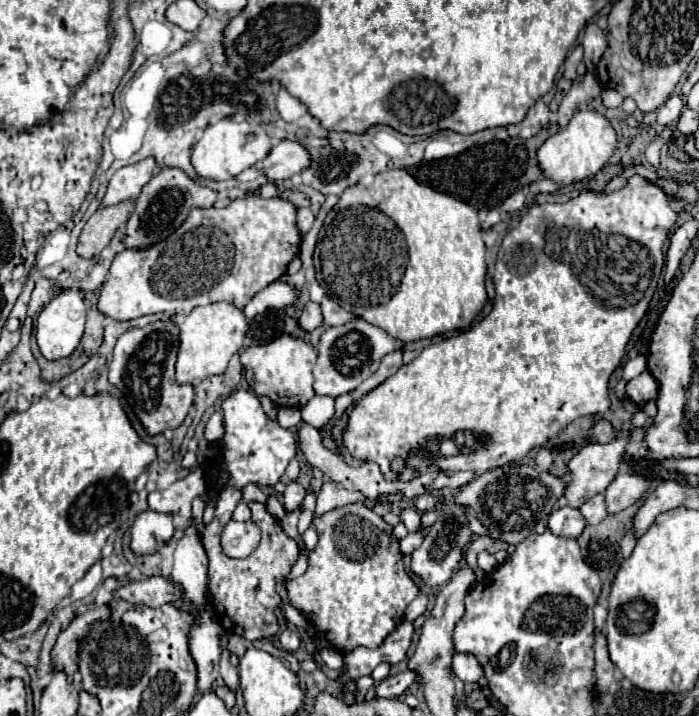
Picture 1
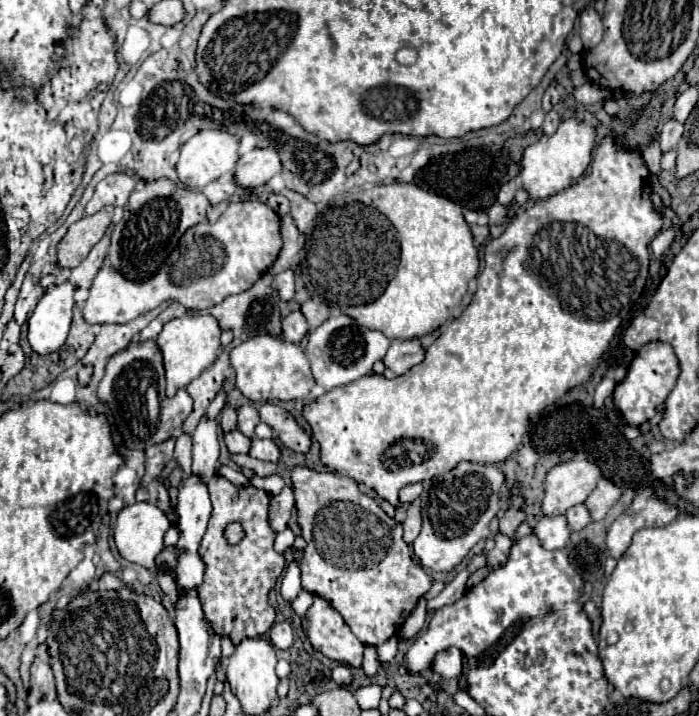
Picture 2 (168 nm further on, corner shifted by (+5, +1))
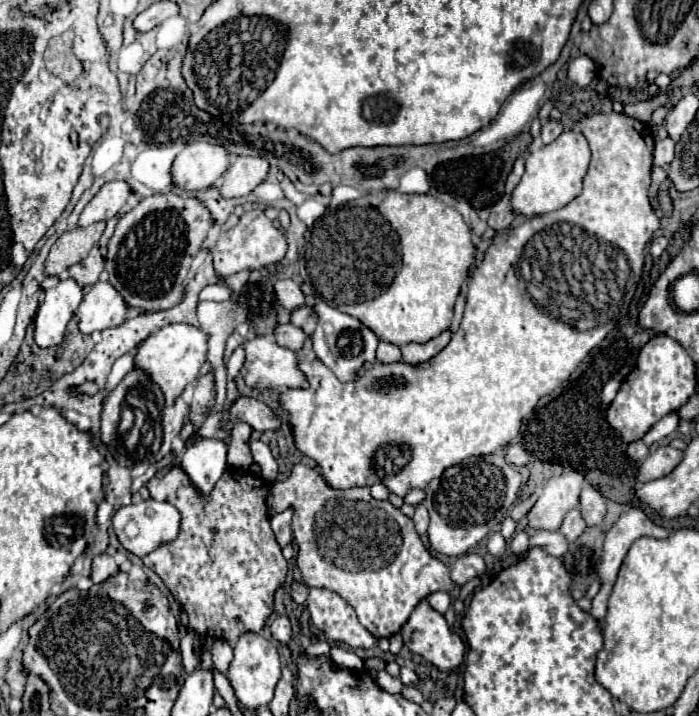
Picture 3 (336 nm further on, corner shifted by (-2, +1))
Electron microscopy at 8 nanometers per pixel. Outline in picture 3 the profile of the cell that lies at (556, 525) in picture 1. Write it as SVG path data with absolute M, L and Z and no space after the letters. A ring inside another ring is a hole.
M538 531L538 533L530 535L530 547L540 547L552 557L562 557L568 551L568 541L558 531L554 531L554 533Z

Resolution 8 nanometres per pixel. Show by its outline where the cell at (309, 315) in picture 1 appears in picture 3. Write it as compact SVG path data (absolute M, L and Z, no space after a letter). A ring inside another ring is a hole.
M290 323L278 325L272 335L274 335L274 341L280 347L286 347L286 349L292 349L292 351L298 351L304 345L304 339L306 339L306 333L302 333L302 329L298 329Z

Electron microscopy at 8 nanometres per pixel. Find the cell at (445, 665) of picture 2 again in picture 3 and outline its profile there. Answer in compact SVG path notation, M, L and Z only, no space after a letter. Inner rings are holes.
M422 599L416 609L412 611L410 619L406 621L406 625L402 625L402 637L404 637L404 645L412 651L412 653L418 653L422 655L426 661L430 661L432 665L436 665L440 671L452 671L456 669L462 659L464 659L464 643L462 639L450 631L446 619L442 613L434 611L428 603L428 599Z

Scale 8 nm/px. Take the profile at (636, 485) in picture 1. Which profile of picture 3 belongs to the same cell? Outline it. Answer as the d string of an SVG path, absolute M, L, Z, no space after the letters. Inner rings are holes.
M584 483L582 487L582 493L580 493L580 503L578 503L578 509L586 521L588 527L592 525L600 525L604 515L606 515L606 501L604 497L600 495L598 489L594 489L592 485Z

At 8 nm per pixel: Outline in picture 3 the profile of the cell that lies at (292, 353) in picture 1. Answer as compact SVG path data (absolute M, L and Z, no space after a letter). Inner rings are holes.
M262 335L246 343L246 361L240 373L250 387L292 389L306 385L306 377L296 363L294 351L276 345L270 335Z

